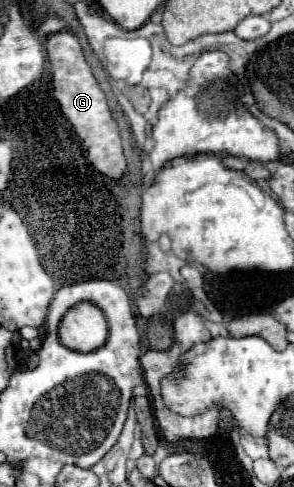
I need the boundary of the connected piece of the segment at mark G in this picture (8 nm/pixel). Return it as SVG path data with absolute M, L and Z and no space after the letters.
M56 32L48 38L48 56L52 62L52 76L54 76L54 96L60 104L62 114L72 124L74 132L80 136L86 156L92 162L92 166L110 176L110 178L122 178L126 170L126 158L122 152L122 140L118 126L108 110L104 92L100 90L84 54L80 48L80 42L70 32Z

